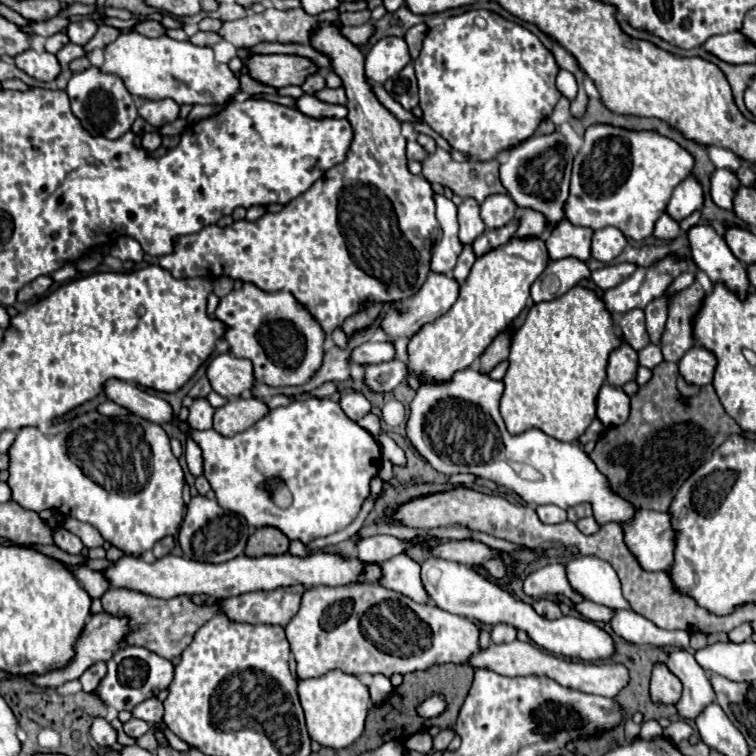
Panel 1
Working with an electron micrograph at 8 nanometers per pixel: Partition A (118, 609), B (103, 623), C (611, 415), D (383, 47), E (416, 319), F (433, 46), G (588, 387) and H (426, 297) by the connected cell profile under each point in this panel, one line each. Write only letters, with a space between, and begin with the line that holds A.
A
B
C
D
E H
F
G

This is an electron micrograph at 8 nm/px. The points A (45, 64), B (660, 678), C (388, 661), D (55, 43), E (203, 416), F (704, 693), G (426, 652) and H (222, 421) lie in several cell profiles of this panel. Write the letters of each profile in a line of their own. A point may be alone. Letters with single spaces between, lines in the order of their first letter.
A
B
C G
D
E
F
H

